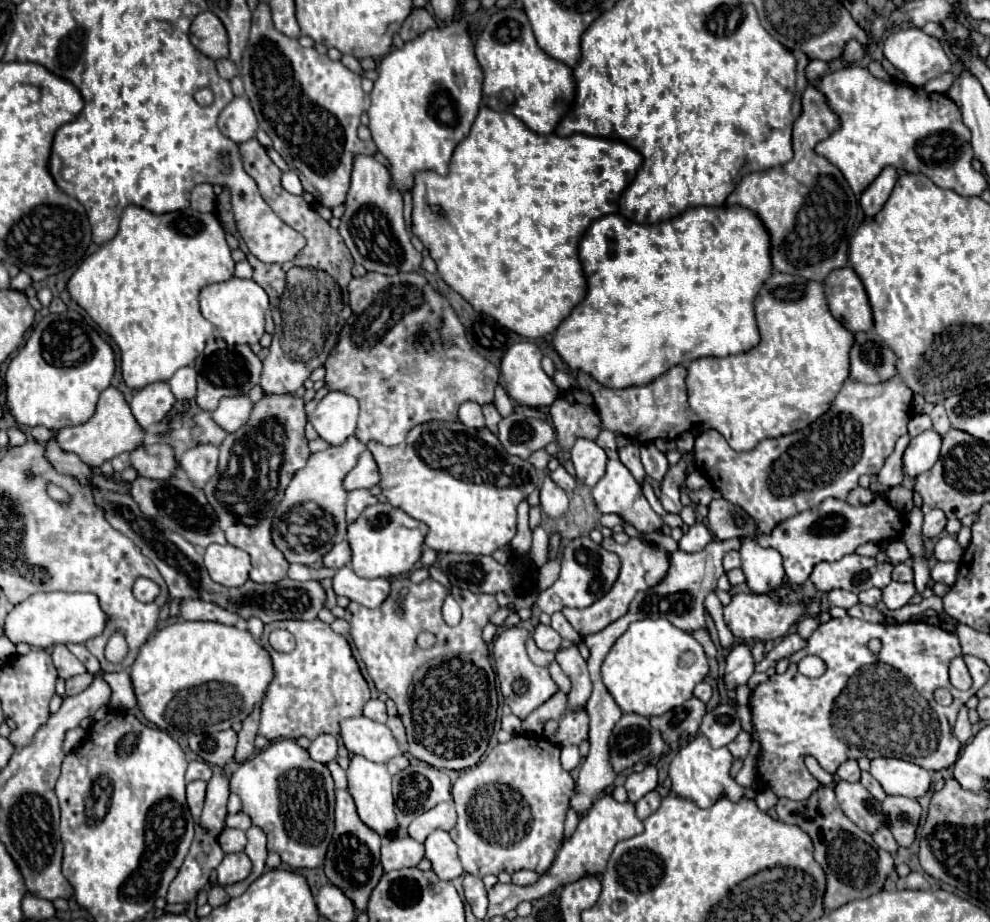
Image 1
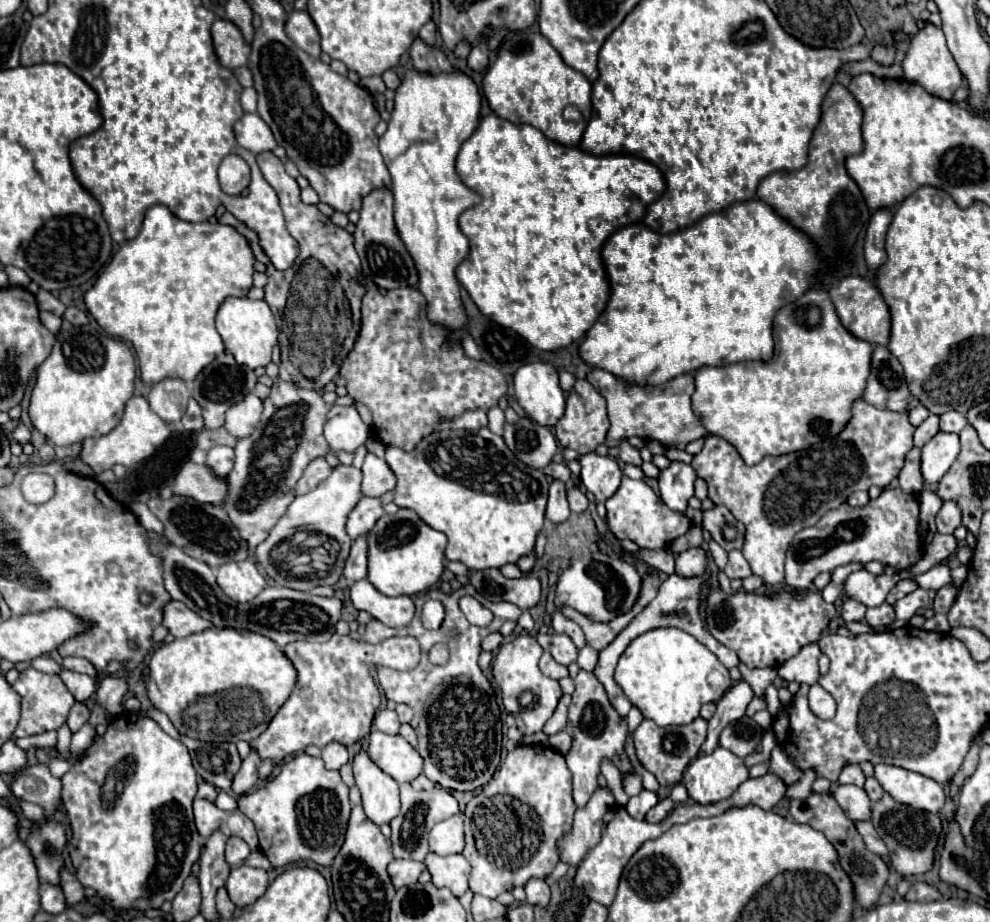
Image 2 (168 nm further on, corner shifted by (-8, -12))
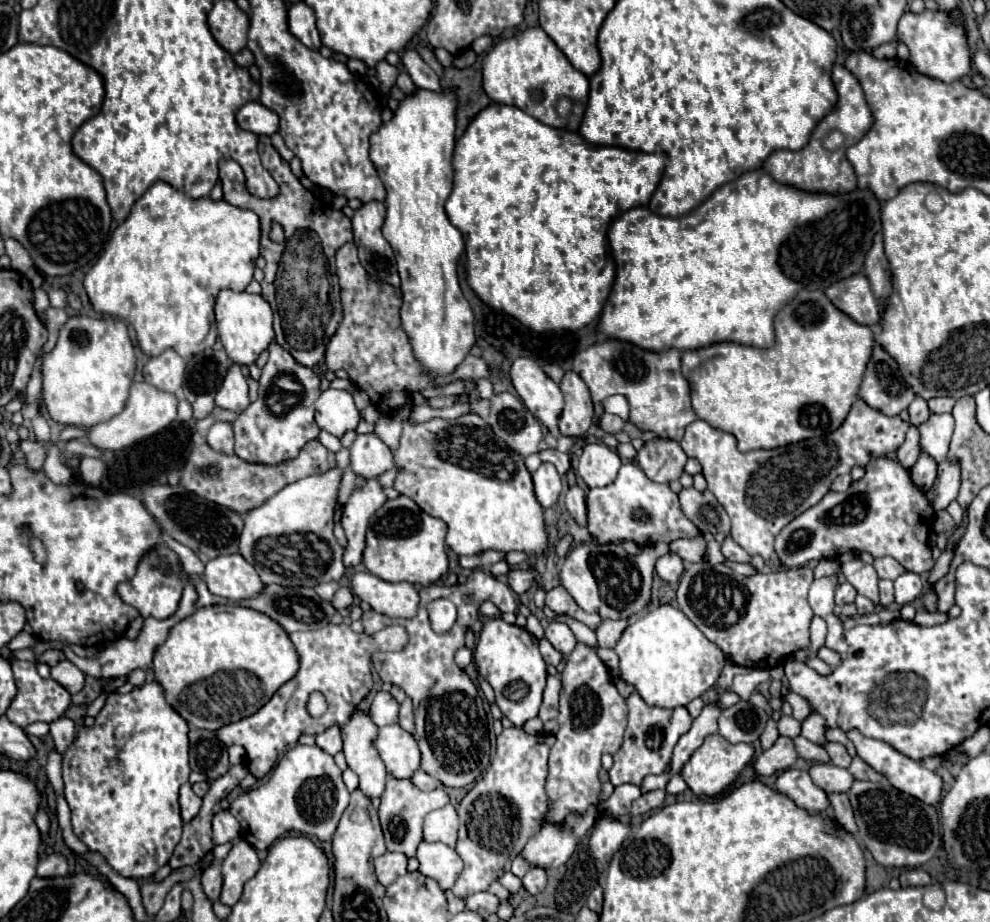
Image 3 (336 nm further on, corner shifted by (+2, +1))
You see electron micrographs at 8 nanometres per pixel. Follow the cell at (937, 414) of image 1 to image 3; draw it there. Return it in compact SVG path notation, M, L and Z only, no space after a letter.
M931 398L929 400L929 410L933 414L945 414L945 412L951 412L955 406L955 400L953 398Z

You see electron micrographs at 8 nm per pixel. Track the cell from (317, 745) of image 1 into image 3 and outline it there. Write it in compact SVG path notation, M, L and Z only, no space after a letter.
M331 726L325 732L317 734L317 746L321 750L325 750L327 754L331 754L331 756L341 752L341 732L339 732L339 726Z

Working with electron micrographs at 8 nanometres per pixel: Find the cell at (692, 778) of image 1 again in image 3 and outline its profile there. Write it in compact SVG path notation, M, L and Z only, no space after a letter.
M711 734L705 738L703 746L699 746L689 762L681 768L681 778L687 782L687 786L699 796L699 794L719 794L721 790L725 790L735 778L737 774L751 762L753 758L753 746L751 744L729 744L725 738L721 738L719 734Z

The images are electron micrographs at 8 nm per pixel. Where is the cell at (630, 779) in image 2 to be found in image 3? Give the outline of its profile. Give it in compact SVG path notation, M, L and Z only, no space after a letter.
M633 692L627 698L627 706L629 706L629 722L627 722L625 738L619 752L613 756L615 762L613 762L613 768L609 770L609 780L613 786L625 784L625 782L639 786L647 774L663 774L669 768L677 740L691 728L691 722L693 722L685 706L679 706L673 710L647 706L637 692Z

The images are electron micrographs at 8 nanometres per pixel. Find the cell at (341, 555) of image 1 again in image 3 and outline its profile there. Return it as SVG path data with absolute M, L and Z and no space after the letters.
M377 478L367 480L367 484L359 490L353 490L351 498L343 506L343 528L347 536L347 546L343 550L343 564L347 568L355 568L361 564L363 548L365 548L365 530L369 526L369 518L381 504L385 504L387 496L383 494Z

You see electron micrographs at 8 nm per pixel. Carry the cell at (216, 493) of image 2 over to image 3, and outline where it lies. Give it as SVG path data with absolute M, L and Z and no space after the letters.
M309 440L297 458L277 464L277 466L263 466L263 464L249 464L241 460L239 456L225 456L219 452L213 452L207 444L201 448L193 448L183 470L181 470L181 486L189 492L195 492L197 496L217 502L221 506L233 508L235 512L247 512L257 506L261 506L269 496L277 494L287 484L301 480L305 476L327 472L335 466L335 454L329 452L325 446L321 446L319 440Z

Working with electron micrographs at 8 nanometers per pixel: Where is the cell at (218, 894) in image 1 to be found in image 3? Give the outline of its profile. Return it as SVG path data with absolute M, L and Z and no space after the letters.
M215 862L215 864L211 864L211 866L203 872L203 876L201 876L201 884L203 884L205 894L207 894L213 902L217 902L217 900L219 900L219 896L221 896L221 886L223 886L221 868L219 868L219 864L217 864L217 862Z

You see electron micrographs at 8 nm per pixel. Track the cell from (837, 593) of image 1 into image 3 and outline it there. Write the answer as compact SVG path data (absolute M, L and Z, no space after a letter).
M843 582L843 584L839 584L839 586L837 586L835 604L843 606L843 604L847 604L847 602L855 602L855 596L857 596L855 588L853 588L849 582Z

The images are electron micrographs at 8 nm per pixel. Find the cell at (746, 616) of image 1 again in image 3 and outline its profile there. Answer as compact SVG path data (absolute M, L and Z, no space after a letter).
M707 562L689 564L679 580L677 588L677 602L681 612L723 652L729 654L731 662L737 666L747 668L773 668L781 664L791 652L797 648L809 646L809 622L813 618L813 610L807 602L807 592L813 582L813 570L807 566L789 568L769 574L753 574L753 576L739 576L731 568L717 564L711 566Z

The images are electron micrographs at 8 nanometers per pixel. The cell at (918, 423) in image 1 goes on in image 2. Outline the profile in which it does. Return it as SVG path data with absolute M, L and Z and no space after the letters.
M929 415L917 429L915 429L915 447L923 447L939 433L939 417Z

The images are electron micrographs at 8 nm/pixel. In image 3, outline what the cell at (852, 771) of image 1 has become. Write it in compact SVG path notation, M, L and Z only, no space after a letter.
M829 742L829 744L825 746L825 750L829 752L829 758L831 758L831 764L833 764L833 766L849 768L849 764L851 764L851 756L847 754L847 750L845 750L845 746L843 746L843 744Z

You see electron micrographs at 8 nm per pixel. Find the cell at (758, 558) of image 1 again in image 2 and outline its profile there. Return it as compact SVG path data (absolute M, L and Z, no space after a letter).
M863 399L853 403L853 417L847 427L833 439L825 439L815 447L803 449L799 453L781 455L781 457L765 457L761 463L749 467L737 453L737 449L717 435L707 435L701 453L693 455L691 467L697 477L705 479L709 485L709 499L715 505L725 505L737 521L745 525L745 545L743 555L749 561L755 575L763 577L767 585L779 585L785 579L783 563L785 551L793 537L805 529L815 525L827 511L837 509L847 497L855 491L867 491L871 485L885 489L901 471L905 455L913 447L913 431L915 427L909 423L909 413L895 413L889 409L877 409Z

